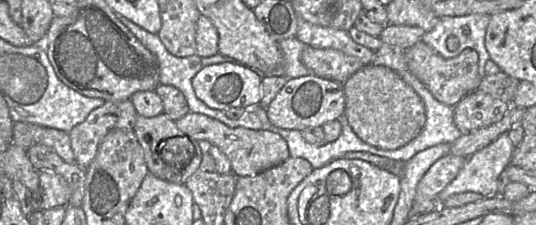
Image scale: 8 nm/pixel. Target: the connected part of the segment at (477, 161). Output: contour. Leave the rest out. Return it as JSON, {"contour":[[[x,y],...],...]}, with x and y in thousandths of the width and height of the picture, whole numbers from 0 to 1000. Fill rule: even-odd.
{"contour":[[[940,587],[899,667],[875,693],[854,778],[817,862],[819,924],[845,862],[888,853],[905,880],[929,858],[931,787],[953,729],[959,649]]]}

